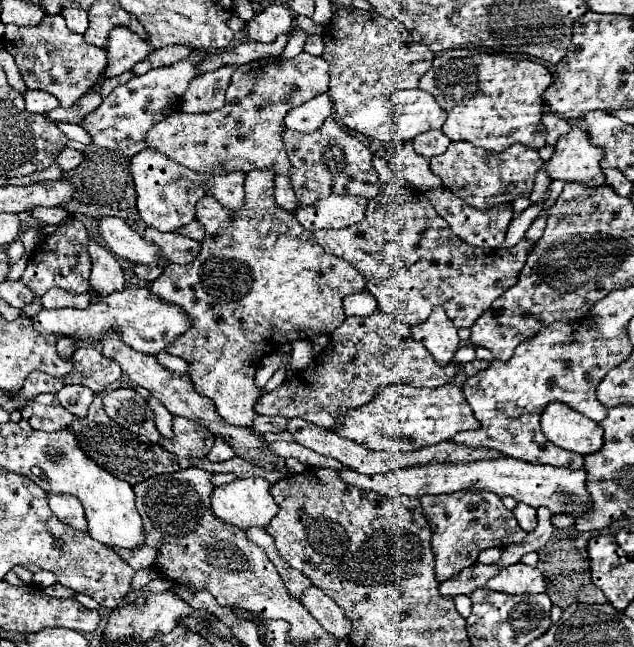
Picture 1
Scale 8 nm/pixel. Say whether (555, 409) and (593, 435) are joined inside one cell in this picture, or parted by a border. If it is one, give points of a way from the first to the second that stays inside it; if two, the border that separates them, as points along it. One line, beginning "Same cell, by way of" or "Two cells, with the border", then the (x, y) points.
Same cell, by way of (572, 430)

